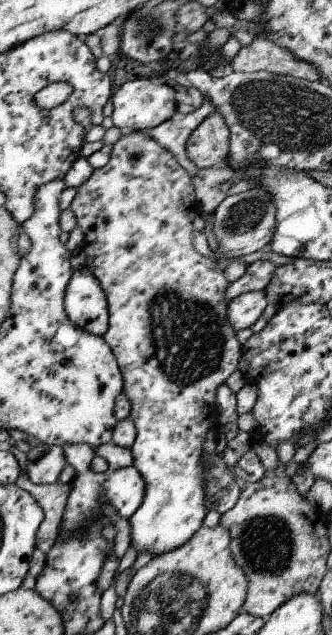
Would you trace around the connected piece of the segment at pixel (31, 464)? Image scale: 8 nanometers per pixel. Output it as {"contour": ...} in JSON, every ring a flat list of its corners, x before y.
{"contour":[[57,445,32,446,26,453,26,477,36,485,48,485,57,481,66,463,62,448]]}

